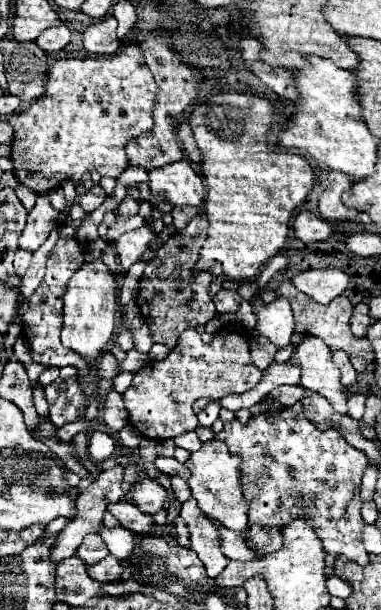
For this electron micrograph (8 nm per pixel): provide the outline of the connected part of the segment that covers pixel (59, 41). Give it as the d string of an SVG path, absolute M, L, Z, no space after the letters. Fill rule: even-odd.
M57 25L57 27L49 27L45 29L39 37L37 37L37 45L47 51L47 53L53 53L53 51L61 51L69 45L71 41L71 29L67 25Z

